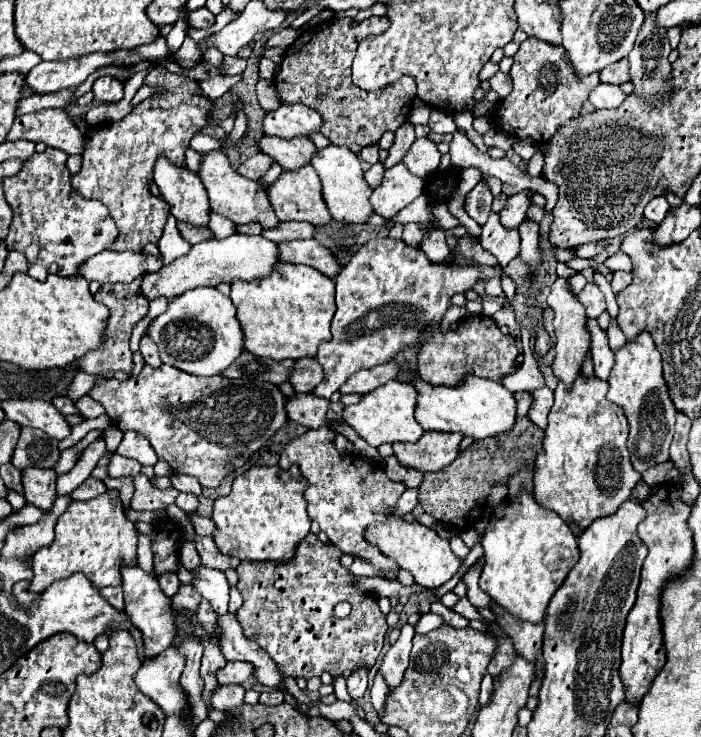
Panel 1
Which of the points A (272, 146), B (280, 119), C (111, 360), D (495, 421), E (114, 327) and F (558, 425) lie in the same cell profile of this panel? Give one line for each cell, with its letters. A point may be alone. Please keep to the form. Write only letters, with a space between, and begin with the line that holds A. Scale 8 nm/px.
A
B
C E
D
F

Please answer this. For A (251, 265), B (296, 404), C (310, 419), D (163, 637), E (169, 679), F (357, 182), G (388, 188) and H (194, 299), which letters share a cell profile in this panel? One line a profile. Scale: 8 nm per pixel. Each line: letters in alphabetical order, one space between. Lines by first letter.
A
B C
D
E
F
G
H

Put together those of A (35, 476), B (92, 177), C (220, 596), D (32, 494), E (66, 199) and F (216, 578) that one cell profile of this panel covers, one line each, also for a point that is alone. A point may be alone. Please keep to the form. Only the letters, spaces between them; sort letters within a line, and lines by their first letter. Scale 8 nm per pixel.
A D
B
C F
E

